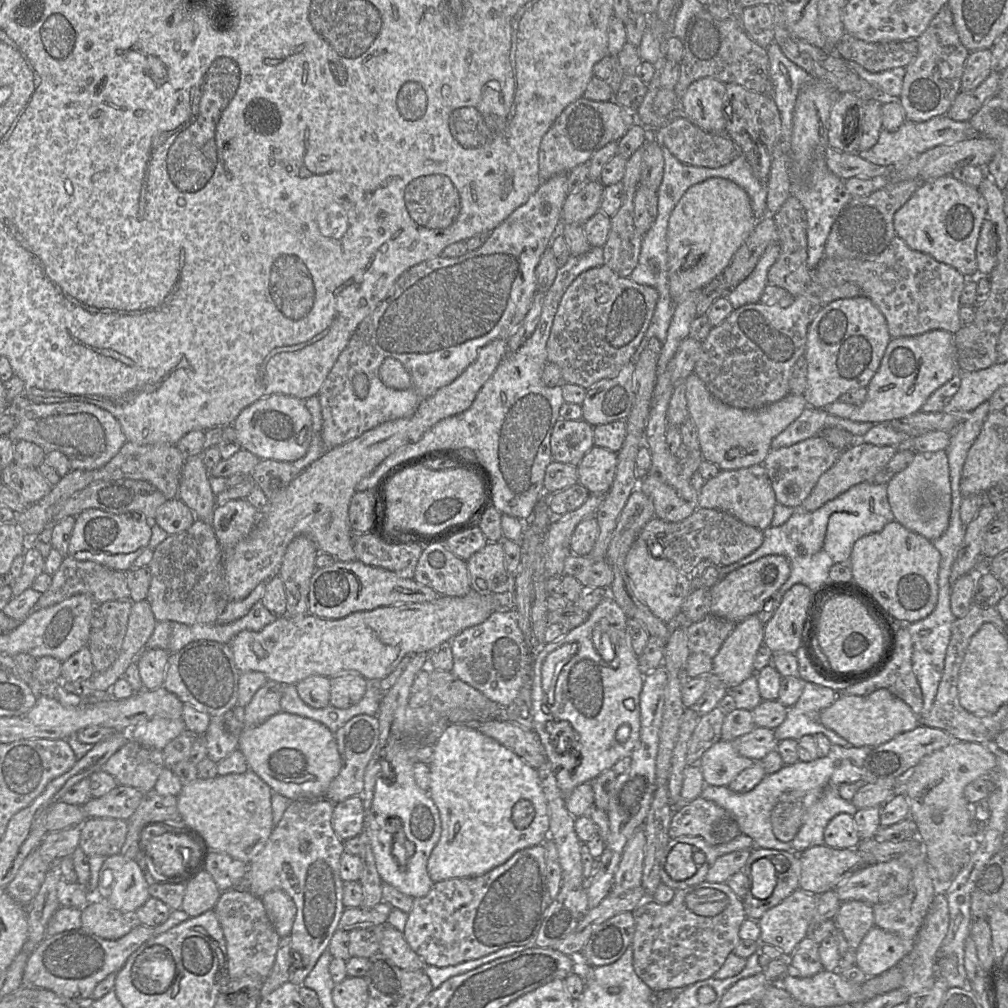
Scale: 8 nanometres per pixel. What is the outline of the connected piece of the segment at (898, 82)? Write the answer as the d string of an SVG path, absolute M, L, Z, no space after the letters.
M845 61L860 77L875 86L885 98L899 99L906 70L904 67L895 67L881 72L870 72L854 61Z

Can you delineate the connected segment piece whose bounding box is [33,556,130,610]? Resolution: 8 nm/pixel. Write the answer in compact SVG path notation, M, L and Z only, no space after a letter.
M66 556L52 575L50 587L41 594L33 609L47 608L79 594L90 596L98 605L110 600L129 600L130 591L126 582L126 573L107 568L94 561L80 561Z

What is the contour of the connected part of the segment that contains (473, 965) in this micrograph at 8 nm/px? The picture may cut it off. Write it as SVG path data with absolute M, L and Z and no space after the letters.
M513 946L498 950L478 959L462 962L454 966L436 967L426 965L423 972L429 977L433 989L438 988L447 979L474 970L499 958L510 956L531 946Z

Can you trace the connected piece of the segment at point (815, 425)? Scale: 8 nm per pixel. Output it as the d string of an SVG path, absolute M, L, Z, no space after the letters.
M807 406L796 420L772 440L771 449L776 450L791 446L803 440L815 437L820 431L829 427L844 429L859 440L873 426L874 424L870 422L853 422L831 415L824 409Z

